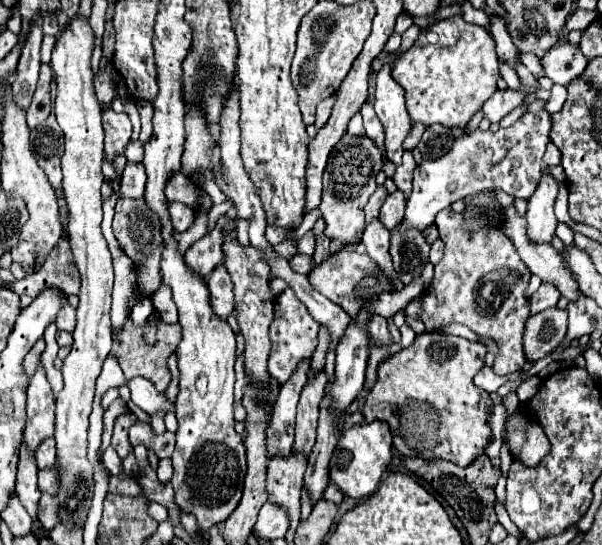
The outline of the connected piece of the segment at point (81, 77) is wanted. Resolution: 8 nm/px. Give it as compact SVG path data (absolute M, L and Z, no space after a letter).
M75 18L67 24L65 32L59 36L51 68L57 76L57 96L53 112L65 136L65 152L61 156L63 170L63 192L69 208L67 238L71 244L73 260L81 274L79 306L77 306L77 326L73 330L73 350L63 362L65 386L57 394L57 466L59 466L59 520L67 528L83 528L85 518L91 508L91 498L95 490L93 466L87 458L87 428L89 414L95 396L95 380L101 374L101 366L111 350L111 290L113 290L113 262L107 248L107 240L101 234L101 160L103 160L103 126L101 126L101 106L93 90L93 30L87 20Z

